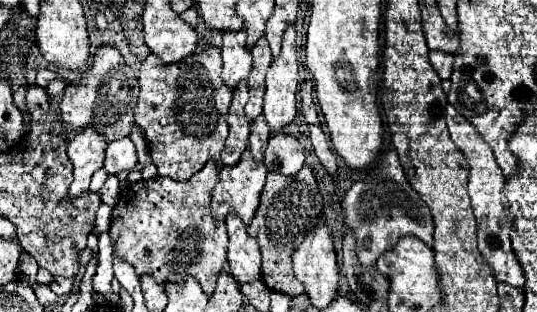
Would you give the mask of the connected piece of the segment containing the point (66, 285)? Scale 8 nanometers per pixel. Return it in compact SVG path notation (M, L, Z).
M53 277L53 281L49 283L49 287L51 287L51 291L53 291L55 295L65 295L65 293L69 293L69 291L71 291L71 285L73 285L73 281L67 279L67 277Z

